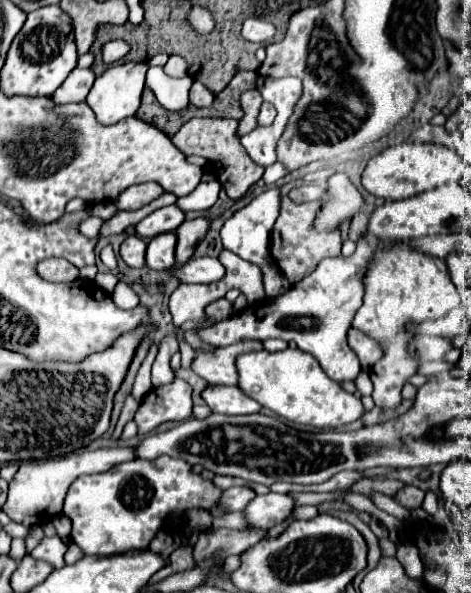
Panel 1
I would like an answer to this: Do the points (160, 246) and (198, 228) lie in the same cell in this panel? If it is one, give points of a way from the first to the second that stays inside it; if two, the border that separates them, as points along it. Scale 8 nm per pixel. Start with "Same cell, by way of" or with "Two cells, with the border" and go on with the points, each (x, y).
Two cells, with the border (176, 231), (178, 239), (178, 244), (176, 244), (175, 249), (177, 265)

